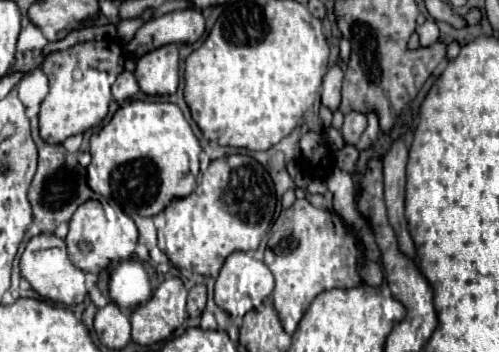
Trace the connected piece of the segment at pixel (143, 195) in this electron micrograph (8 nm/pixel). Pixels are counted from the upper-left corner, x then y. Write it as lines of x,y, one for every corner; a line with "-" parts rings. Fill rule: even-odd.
128,101
98,133
92,133
90,137
92,161
88,165
88,185
110,203
120,205
124,213
152,217
158,215
172,199
186,197
194,191
200,151
200,143
178,105
168,101

